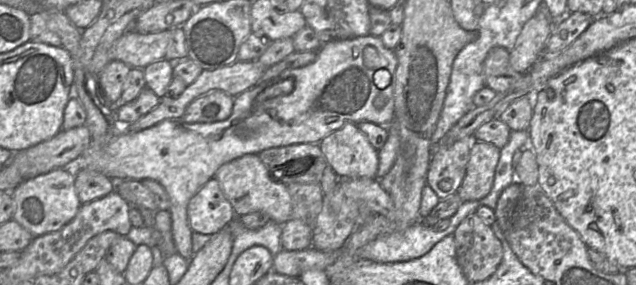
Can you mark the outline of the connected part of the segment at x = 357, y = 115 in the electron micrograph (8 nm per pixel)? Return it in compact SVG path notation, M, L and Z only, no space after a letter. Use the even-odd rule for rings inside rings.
M370 34L366 36L359 36L352 39L341 39L341 40L333 40L327 43L322 44L322 46L317 51L316 59L303 67L294 68L294 69L287 69L283 71L277 77L272 78L269 81L262 82L256 84L255 86L251 87L250 89L242 92L238 96L234 97L234 104L233 110L231 115L222 121L217 122L210 122L210 123L186 123L180 119L167 119L164 120L150 128L146 128L140 131L131 132L124 130L126 126L121 126L121 130L110 140L110 142L102 147L100 150L95 150L92 147L92 139L90 142L90 146L84 151L81 156L79 166L86 167L88 169L96 170L113 181L122 181L122 180L139 180L142 181L144 179L152 179L158 181L167 191L171 206L169 208L169 212L171 215L172 220L172 236L174 240L174 244L177 250L177 253L184 257L187 260L191 260L194 256L192 250L192 234L193 231L190 227L188 215L187 215L187 206L190 199L200 190L202 186L204 186L210 179L214 178L215 173L217 170L225 163L230 162L236 158L239 158L245 154L258 154L263 150L273 148L273 147L280 147L280 146L287 146L291 144L299 144L299 143L319 143L325 136L332 133L333 131L340 129L345 123L360 123L362 121L369 121L372 123L376 123L381 126L388 126L389 124L393 123L394 121L394 89L396 83L396 67L398 65L398 59L393 49L387 48L383 41L381 40L380 36L372 36ZM367 46L372 46L376 48L375 52L375 69L386 69L389 71L391 75L390 84L385 87L384 89L378 88L374 83L374 73L377 70L370 69L365 66L363 61L363 52ZM377 96L384 96L386 99L386 104L382 108L376 108L374 105L374 99Z

